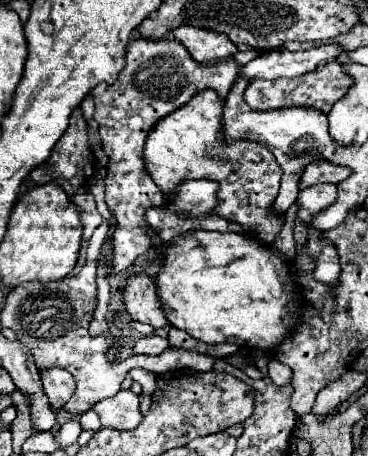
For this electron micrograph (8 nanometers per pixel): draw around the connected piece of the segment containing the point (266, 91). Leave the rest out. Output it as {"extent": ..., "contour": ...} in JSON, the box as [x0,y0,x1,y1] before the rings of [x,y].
{"extent":[246,61,350,113],"contour":[[[338,61],[326,63],[320,69],[314,69],[310,73],[292,77],[292,79],[254,79],[246,89],[246,103],[256,111],[268,111],[268,109],[280,109],[280,107],[314,107],[322,113],[328,113],[330,107],[346,95],[350,87],[350,77],[342,71],[342,65]]]}

